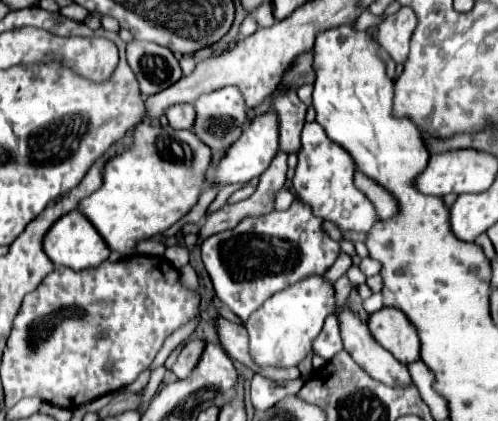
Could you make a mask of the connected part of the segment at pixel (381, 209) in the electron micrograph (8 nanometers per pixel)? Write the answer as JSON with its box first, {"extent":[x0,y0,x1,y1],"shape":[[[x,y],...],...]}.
{"extent":[353,173,397,219],"shape":[[[355,173],[353,181],[355,181],[355,187],[359,191],[363,191],[365,197],[375,205],[379,219],[387,219],[397,213],[397,201],[383,187],[379,187],[373,179],[365,177],[363,173]]]}

